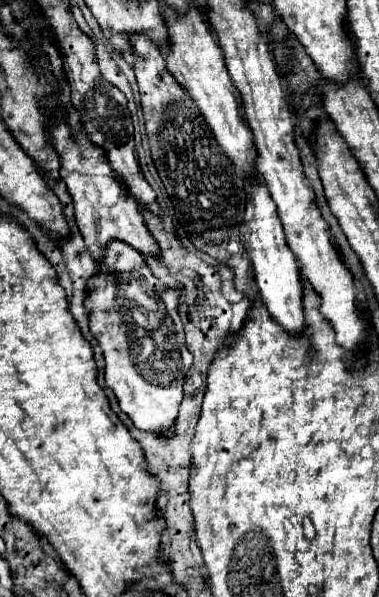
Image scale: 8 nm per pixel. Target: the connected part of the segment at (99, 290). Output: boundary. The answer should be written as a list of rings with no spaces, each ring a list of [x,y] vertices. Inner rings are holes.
[[[109,242],[107,254],[99,262],[99,272],[87,278],[83,306],[89,312],[89,330],[105,356],[105,384],[115,392],[119,408],[133,420],[135,428],[139,430],[171,434],[179,404],[183,400],[183,380],[193,364],[193,356],[185,346],[177,304],[179,294],[173,290],[161,290],[161,282],[153,276],[145,258],[125,242]],[[119,266],[131,266],[131,272],[121,272]]]

